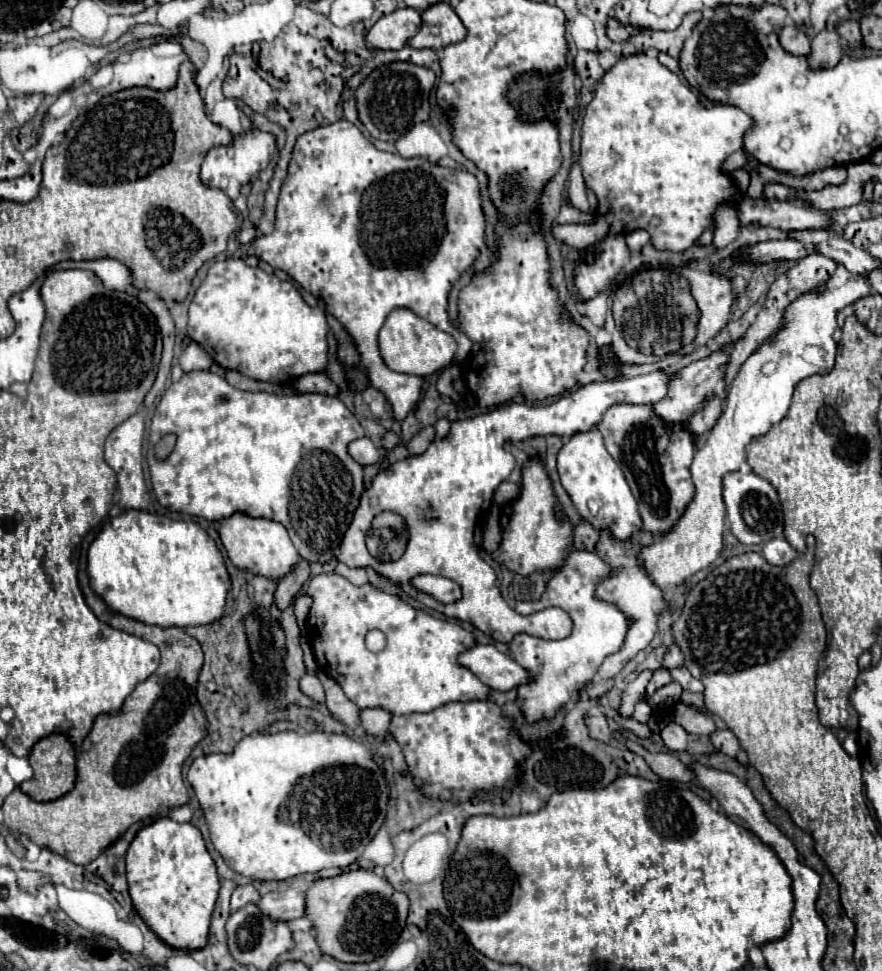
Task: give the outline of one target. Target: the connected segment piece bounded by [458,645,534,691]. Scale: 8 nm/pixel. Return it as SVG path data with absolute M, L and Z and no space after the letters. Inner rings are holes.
M476 645L462 653L458 663L474 671L482 683L496 691L510 691L534 679L528 669L520 667L510 655L498 651L494 645Z

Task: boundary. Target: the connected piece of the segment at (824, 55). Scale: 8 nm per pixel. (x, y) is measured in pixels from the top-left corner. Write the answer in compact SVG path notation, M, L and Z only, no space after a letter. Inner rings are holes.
M824 29L812 39L812 51L808 55L808 65L812 69L834 67L842 57L842 45L838 41L838 33L834 29Z

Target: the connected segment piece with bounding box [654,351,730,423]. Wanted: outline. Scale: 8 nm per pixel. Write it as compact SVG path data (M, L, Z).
M718 351L706 359L700 359L688 367L684 367L680 373L678 373L678 379L674 379L674 383L670 383L670 395L666 395L666 399L658 401L654 405L654 411L658 411L658 415L662 415L662 419L666 419L668 423L686 423L688 417L698 409L702 407L702 403L706 399L710 399L710 395L714 393L714 385L716 381L724 375L724 369L726 369L726 363L728 363L728 353L724 351Z

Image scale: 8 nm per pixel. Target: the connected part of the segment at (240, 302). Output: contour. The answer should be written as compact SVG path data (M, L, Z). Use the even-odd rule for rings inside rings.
M242 259L216 261L200 289L190 303L188 337L196 341L220 367L240 371L252 379L284 383L294 381L306 373L320 373L326 369L326 335L328 323L320 307L310 307L300 297L290 281L280 281L276 275L268 275L258 267L248 267Z

